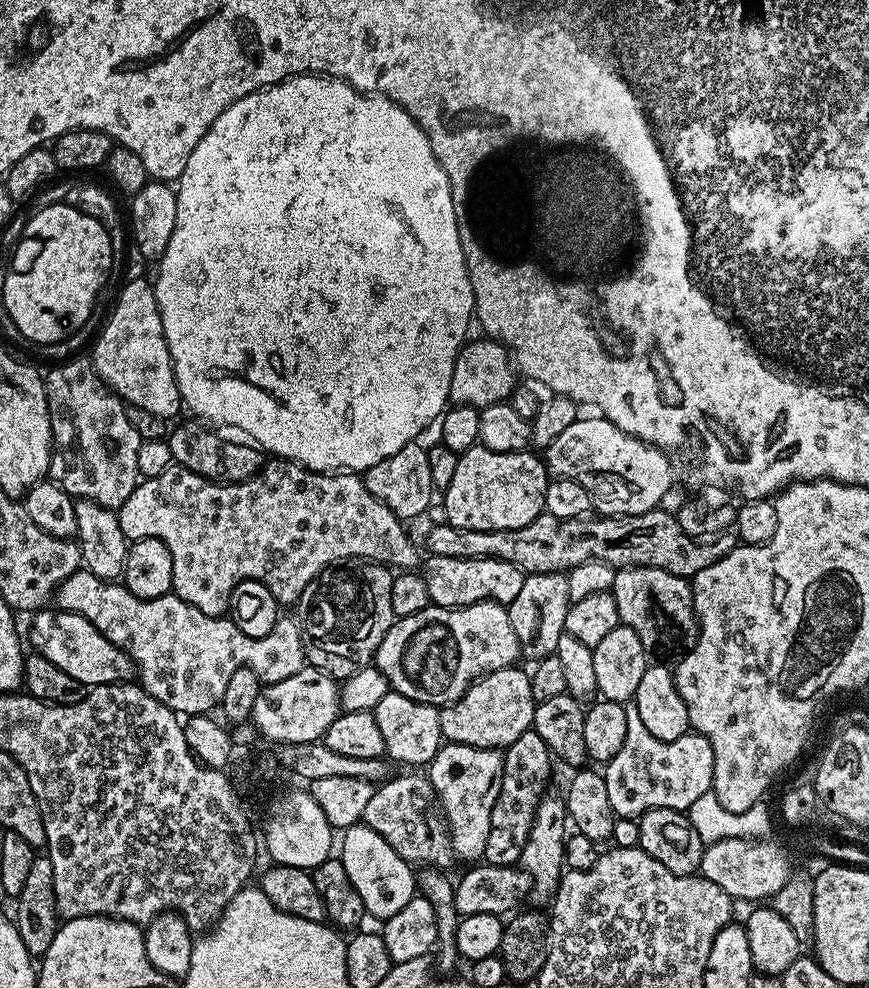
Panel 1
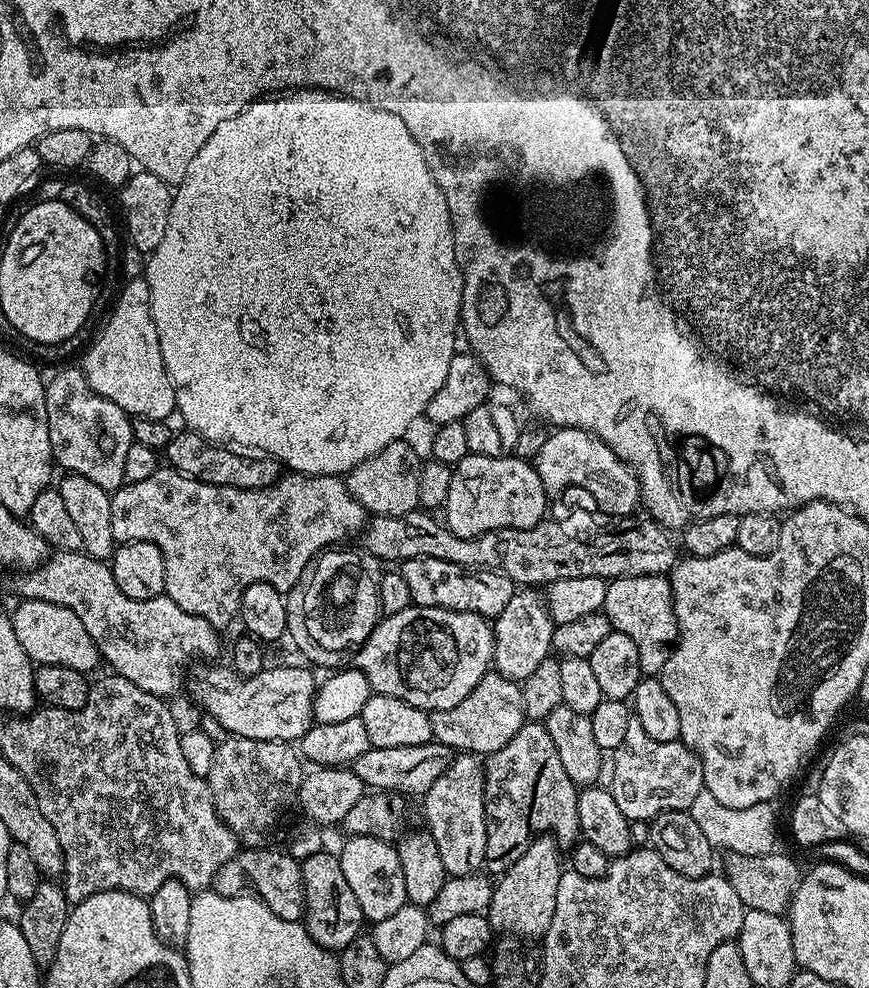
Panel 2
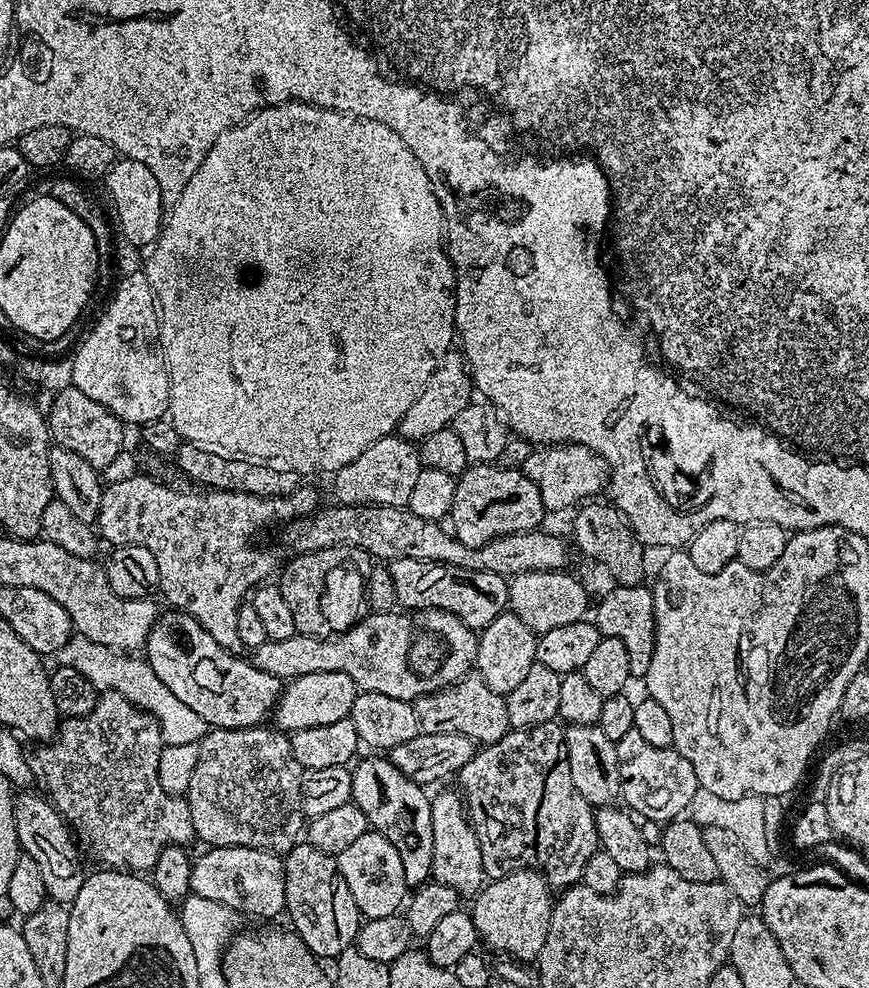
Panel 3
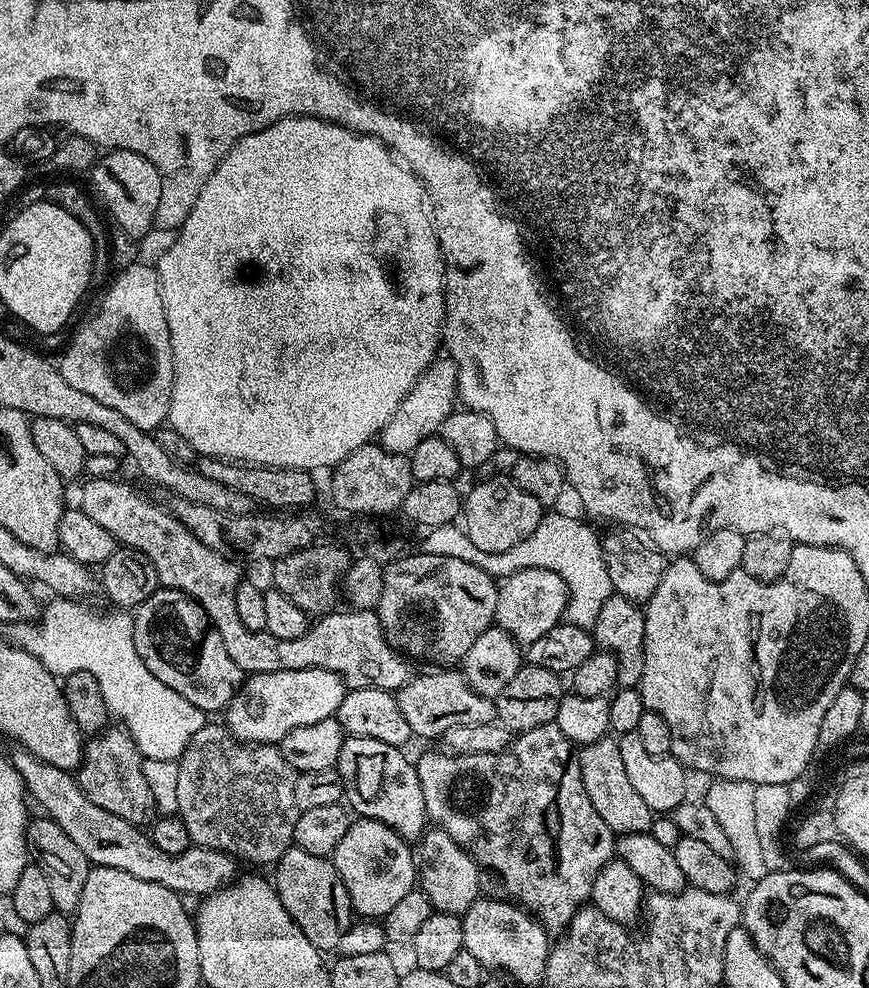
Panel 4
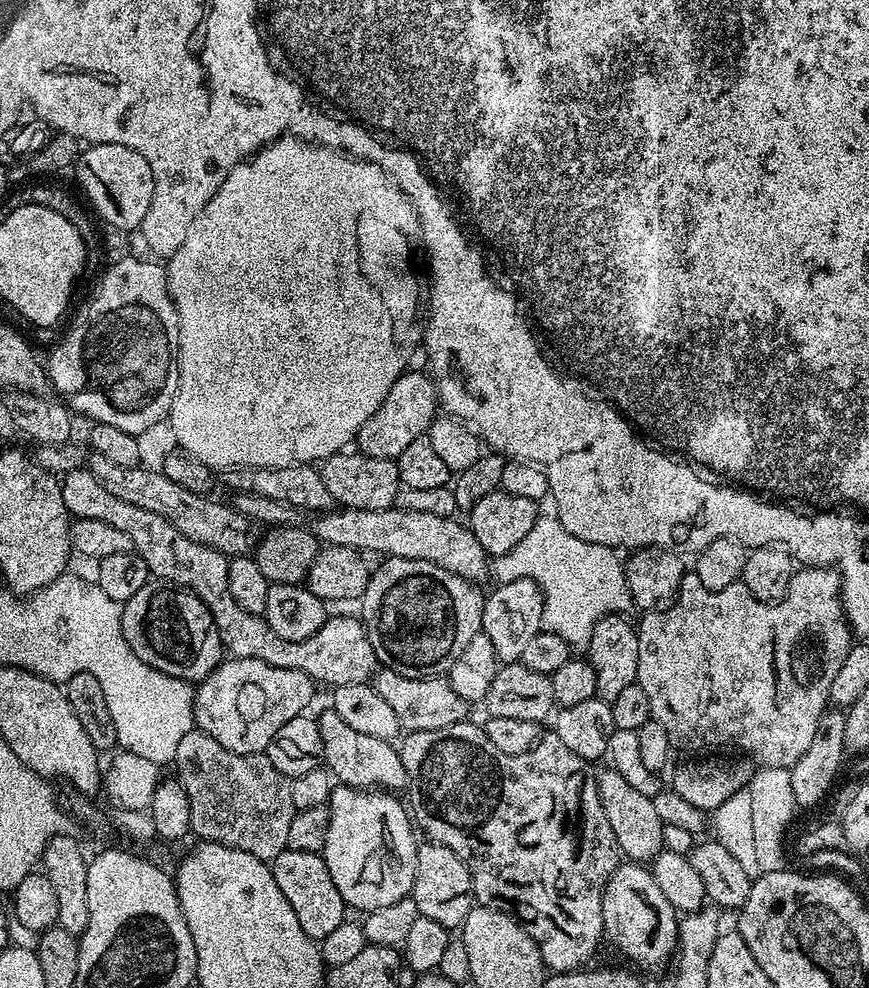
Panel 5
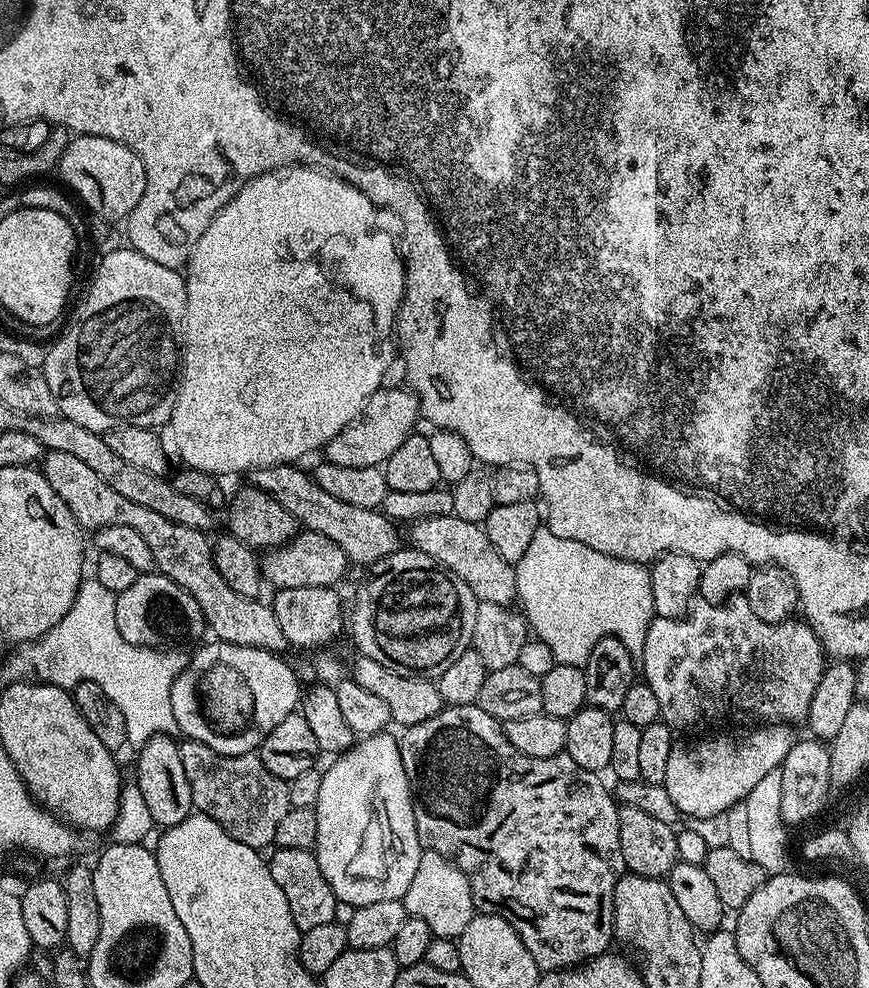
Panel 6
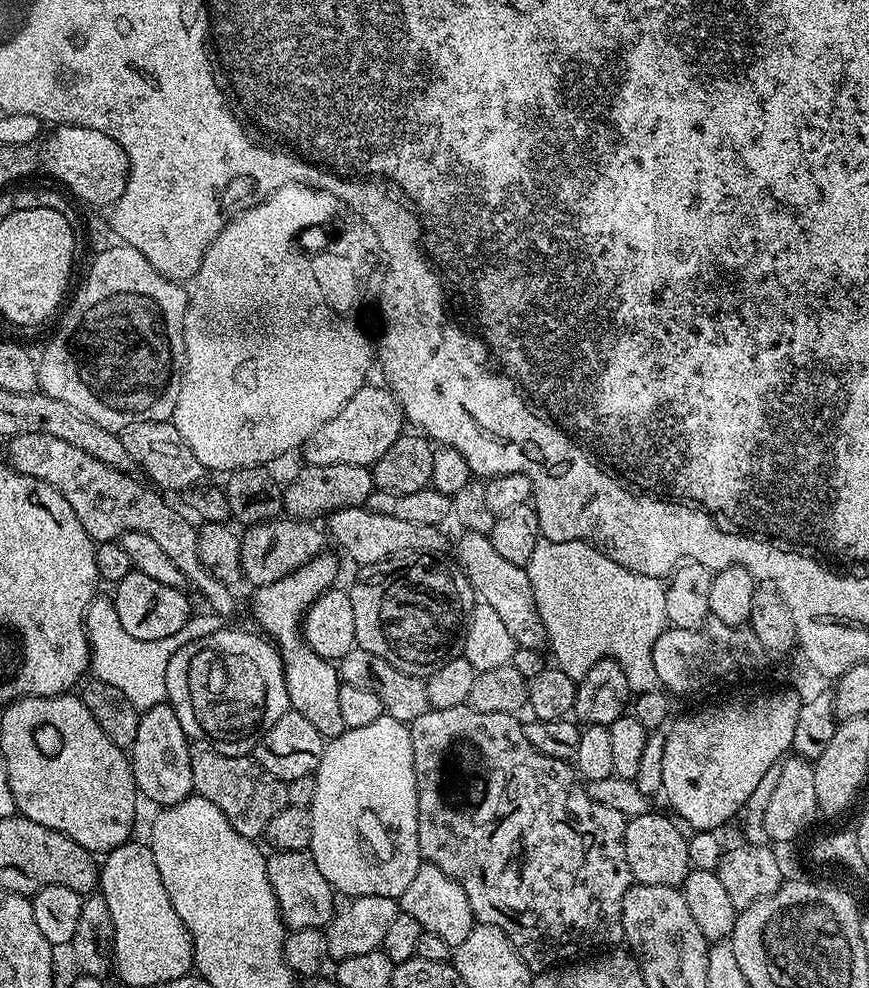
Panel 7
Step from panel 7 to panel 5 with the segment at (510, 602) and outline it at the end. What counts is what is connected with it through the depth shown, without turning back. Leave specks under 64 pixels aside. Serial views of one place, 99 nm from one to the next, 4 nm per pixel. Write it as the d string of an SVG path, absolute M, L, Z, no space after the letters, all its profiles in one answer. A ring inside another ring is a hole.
M390 507L386 510L358 510L357 508L341 508L316 514L307 521L309 532L316 535L321 545L337 548L346 546L355 548L361 554L377 552L377 557L410 558L422 562L434 562L464 580L481 582L489 579L490 560L486 550L482 550L478 538L474 538L467 523L451 516L436 514L418 514L418 510L402 510Z

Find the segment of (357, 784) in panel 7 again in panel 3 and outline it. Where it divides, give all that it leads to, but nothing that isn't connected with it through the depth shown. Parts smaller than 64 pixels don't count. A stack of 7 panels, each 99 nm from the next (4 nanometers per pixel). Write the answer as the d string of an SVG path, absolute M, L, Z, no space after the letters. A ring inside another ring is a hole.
M364 832L352 846L346 846L346 850L338 854L338 863L342 878L346 878L346 886L350 886L350 894L354 894L354 902L361 917L373 920L394 916L401 911L409 891L406 874L402 870L402 858L380 832Z

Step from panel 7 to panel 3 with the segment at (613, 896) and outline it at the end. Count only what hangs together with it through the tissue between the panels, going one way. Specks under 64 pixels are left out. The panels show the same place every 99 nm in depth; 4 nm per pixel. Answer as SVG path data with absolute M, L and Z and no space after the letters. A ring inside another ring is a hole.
M551 720L533 728L510 730L496 744L481 747L476 756L470 758L470 762L466 762L466 766L462 766L462 770L458 774L460 788L464 791L462 804L466 809L468 823L472 825L473 830L476 832L478 846L482 850L482 866L484 867L485 877L488 880L500 880L504 876L509 876L511 872L535 870L548 881L553 889L567 890L583 881L586 862L590 862L590 858L600 848L600 831L596 825L596 813L592 805L586 802L586 798L582 798L582 794L578 794L578 790L574 786L574 778L570 778L568 743L564 737L564 729L565 725L563 723Z

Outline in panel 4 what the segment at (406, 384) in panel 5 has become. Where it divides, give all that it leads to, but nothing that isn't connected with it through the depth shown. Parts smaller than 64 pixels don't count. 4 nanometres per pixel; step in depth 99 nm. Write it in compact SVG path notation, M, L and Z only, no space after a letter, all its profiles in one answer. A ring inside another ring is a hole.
M451 358L433 360L431 366L418 378L418 382L412 387L410 394L406 394L406 398L402 400L398 410L394 410L390 422L378 437L379 443L391 452L410 454L416 449L418 442L422 442L427 436L437 435L446 417L457 411L457 386L458 370L456 363Z

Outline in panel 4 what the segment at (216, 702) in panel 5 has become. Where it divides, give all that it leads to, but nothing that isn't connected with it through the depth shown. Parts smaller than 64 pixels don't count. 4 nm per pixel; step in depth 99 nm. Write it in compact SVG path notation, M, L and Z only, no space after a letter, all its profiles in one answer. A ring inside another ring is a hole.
M307 668L306 670L282 670L281 672L254 672L240 685L239 692L229 702L226 709L226 727L232 731L237 740L243 740L245 744L276 744L290 730L298 726L306 726L314 722L333 719L342 706L342 698L346 691L344 677L321 668Z

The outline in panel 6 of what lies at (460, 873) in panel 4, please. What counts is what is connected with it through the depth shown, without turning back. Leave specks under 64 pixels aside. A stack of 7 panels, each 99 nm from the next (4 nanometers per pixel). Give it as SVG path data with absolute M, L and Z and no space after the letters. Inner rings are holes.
M421 851L418 858L418 871L414 874L414 879L410 881L410 890L406 890L403 898L404 908L410 916L422 918L426 926L430 926L433 937L441 936L447 940L458 938L466 926L470 926L470 918L477 915L476 903L470 890L470 882L465 872L454 862L442 858L442 854L437 852Z

